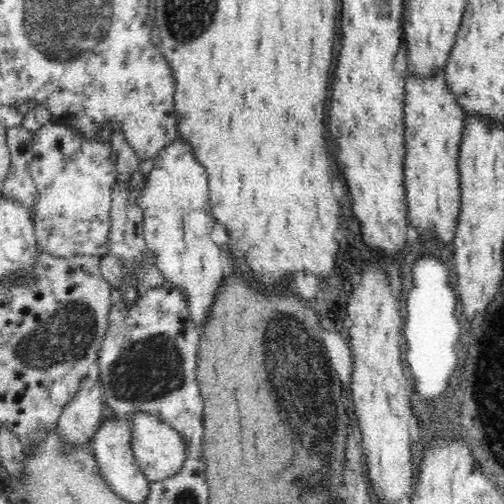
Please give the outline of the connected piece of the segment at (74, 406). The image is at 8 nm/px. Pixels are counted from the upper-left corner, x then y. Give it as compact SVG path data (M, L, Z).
M91 373L81 380L76 394L63 408L57 422L57 428L66 445L90 445L103 421L102 406L102 388L96 381L96 376Z

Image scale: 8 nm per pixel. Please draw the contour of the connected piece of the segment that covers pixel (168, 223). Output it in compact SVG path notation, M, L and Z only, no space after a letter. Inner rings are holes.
M179 136L153 158L153 168L137 204L143 217L143 235L148 250L156 257L156 267L166 281L184 291L189 300L190 317L197 328L204 328L218 296L218 286L228 269L221 263L222 247L210 239L215 220L210 212L207 170L196 159L188 141Z

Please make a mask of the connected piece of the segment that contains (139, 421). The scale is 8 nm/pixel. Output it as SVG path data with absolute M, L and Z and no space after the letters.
M138 412L131 419L131 432L135 462L150 483L166 480L182 470L186 460L186 443L169 424L162 422L153 414Z

